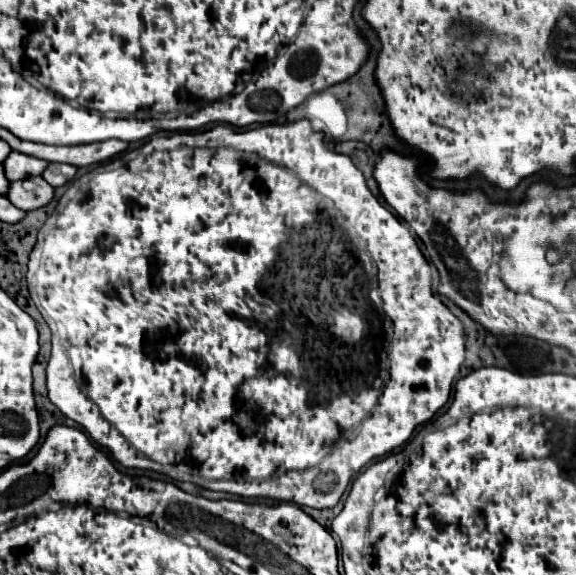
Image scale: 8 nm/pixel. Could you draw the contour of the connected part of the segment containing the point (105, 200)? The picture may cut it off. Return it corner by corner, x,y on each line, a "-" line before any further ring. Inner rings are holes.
307,119
293,121
293,123
269,123
269,125
263,125
263,127
253,129
253,131
233,131
231,127
221,125
221,127
213,127
213,129
205,131
205,133
175,133
171,137
153,139
153,141
143,145
143,153
129,151
129,153
117,157
115,161
99,165
97,169
81,175
75,183
71,183
69,191
65,193
65,199
59,201
57,211
39,229
39,237
37,237
31,255
29,255
26,282
27,287
29,287
29,295
31,295
33,303
35,303
35,307
39,309
39,313
43,315
43,319
47,321
47,325
51,327
51,333
53,333
53,351
51,351
51,359
49,359
49,365
47,365
49,401
53,405
57,405
57,409
65,417
69,417
75,423
79,423
93,437
93,441
97,445
107,447
111,451
113,459
117,463
121,463
123,467
157,471
157,473
163,473
163,475
167,475
167,477
171,477
175,481
177,481
177,475
181,473
181,481
189,481
189,483
195,483
195,485
211,489
211,491
223,491
223,493
233,493
233,495
241,495
241,497
265,497
265,499
272,499
273,501
293,501
293,503
297,503
301,507
313,507
313,509
331,509
331,507
337,505
337,501
345,493
345,489
347,489
351,479
371,459
383,457
389,451
393,451
395,447
403,445
411,437
411,433
413,433
413,429
417,425
429,421
447,403
449,391
451,391
451,383
459,375
459,367
465,361
463,323
447,309
447,305
441,301
439,295
433,295
431,267
429,267
427,259
423,257
423,253
419,251
419,247
417,247
413,235
409,233
409,229
391,211
387,211
379,203
379,199
369,191
363,173
353,165
353,161
347,155
335,153
335,151
325,147
323,135
313,131
313,127
311,127
311,123
-
153,141
157,145
161,141
163,149
155,149
-
245,151
255,153
255,155
249,155

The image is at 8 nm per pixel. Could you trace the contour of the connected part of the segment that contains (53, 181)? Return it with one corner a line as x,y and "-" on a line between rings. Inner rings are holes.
49,163
47,169
41,173
41,177
51,185
51,187
61,187
65,183
69,183
75,175
75,167
73,165
63,165
63,163

